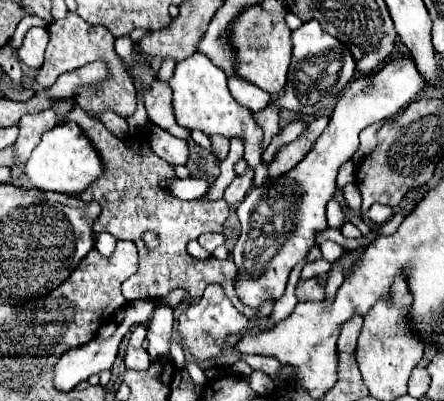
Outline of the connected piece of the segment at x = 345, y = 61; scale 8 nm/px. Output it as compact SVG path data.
M309 20L301 28L293 30L291 38L293 38L293 58L287 74L287 88L281 94L282 98L272 99L271 103L301 114L319 114L335 102L343 86L353 78L355 58L351 50L337 38L327 34L317 20Z

